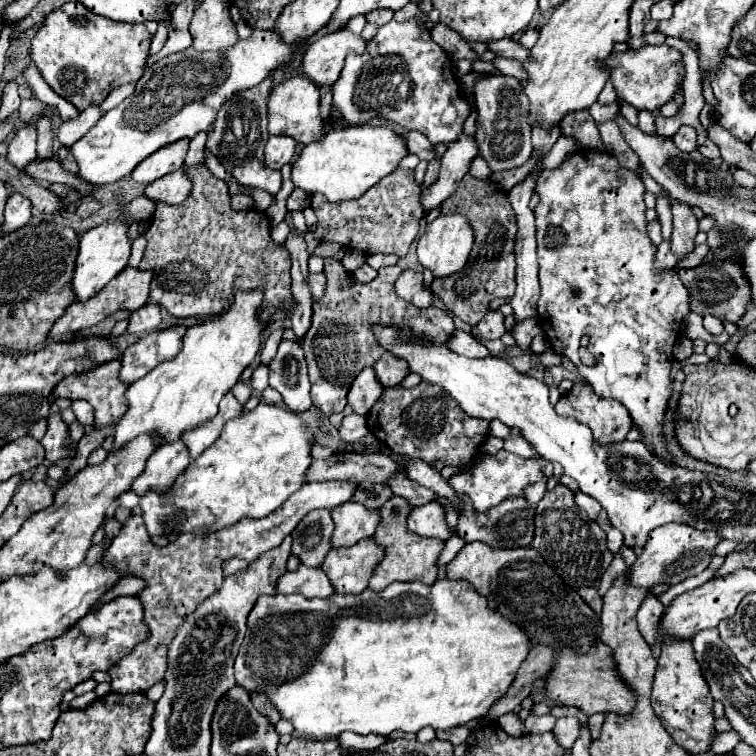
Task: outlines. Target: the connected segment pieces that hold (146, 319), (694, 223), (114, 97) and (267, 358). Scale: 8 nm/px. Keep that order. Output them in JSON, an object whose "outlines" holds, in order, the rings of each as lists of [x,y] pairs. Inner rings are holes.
{"outlines":[[[[148,303],[132,313],[126,333],[134,335],[134,337],[142,337],[150,331],[156,331],[158,325],[160,325],[160,305]]],[[[672,201],[672,215],[674,215],[674,231],[670,239],[672,253],[682,261],[688,253],[694,251],[694,237],[698,233],[698,219],[694,217],[690,205],[682,201]]],[[[128,83],[113,89],[106,99],[99,105],[103,113],[117,107],[127,97],[129,97],[135,89],[135,84]]],[[[277,329],[267,336],[261,350],[261,363],[270,364],[275,357],[280,341],[282,340],[283,332],[284,329]]]]}

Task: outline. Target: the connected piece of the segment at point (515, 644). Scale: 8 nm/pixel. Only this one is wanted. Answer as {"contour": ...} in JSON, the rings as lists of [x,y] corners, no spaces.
{"contour":[[[440,579],[434,585],[424,585],[420,581],[414,583],[392,583],[384,591],[372,591],[366,589],[360,595],[338,595],[326,599],[306,599],[302,595],[272,595],[272,597],[260,597],[254,605],[254,609],[248,615],[248,633],[244,637],[244,643],[240,645],[236,663],[234,663],[234,677],[236,685],[244,687],[250,695],[260,693],[270,699],[274,709],[280,713],[282,719],[290,721],[296,735],[310,737],[310,739],[332,739],[338,737],[342,731],[354,731],[360,735],[376,733],[376,735],[388,735],[396,729],[416,733],[418,729],[430,725],[432,729],[452,729],[458,725],[466,725],[468,721],[480,719],[510,687],[520,663],[526,659],[530,649],[530,641],[524,635],[524,631],[510,623],[500,613],[492,613],[488,609],[486,597],[478,595],[470,583],[466,581],[452,581],[452,579]]]}

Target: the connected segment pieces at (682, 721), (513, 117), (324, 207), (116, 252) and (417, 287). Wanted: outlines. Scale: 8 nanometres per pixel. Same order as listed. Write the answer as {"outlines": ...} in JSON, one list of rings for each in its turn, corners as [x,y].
{"outlines":[[[[690,641],[662,643],[662,653],[658,657],[650,701],[664,729],[670,733],[672,739],[676,739],[676,745],[680,745],[688,755],[702,755],[710,751],[710,745],[716,737],[712,695],[710,695],[708,683],[700,673],[698,661],[694,659],[694,649]]],[[[490,75],[476,83],[476,143],[480,155],[492,171],[508,171],[524,165],[532,155],[530,125],[528,125],[528,99],[520,91],[520,83],[508,75]]],[[[396,169],[384,177],[384,181],[368,189],[360,199],[330,203],[320,193],[316,193],[312,195],[312,209],[318,217],[314,237],[316,241],[336,241],[348,249],[364,251],[366,255],[392,253],[396,257],[406,257],[422,219],[418,195],[420,187],[414,181],[414,173],[406,169]]],[[[116,219],[116,221],[104,221],[102,225],[86,231],[80,237],[76,267],[70,281],[74,297],[76,297],[74,301],[88,301],[98,291],[102,291],[108,285],[108,281],[112,281],[128,265],[132,241],[128,239],[126,231],[128,231],[128,225],[124,223],[124,219]]],[[[402,271],[402,275],[394,283],[396,295],[400,295],[404,301],[416,305],[416,307],[430,307],[432,305],[432,293],[424,287],[422,273],[416,271]]]]}

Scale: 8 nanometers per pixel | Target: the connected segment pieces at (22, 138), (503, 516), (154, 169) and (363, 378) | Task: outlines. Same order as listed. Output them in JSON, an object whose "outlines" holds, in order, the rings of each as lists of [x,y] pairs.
{"outlines":[[[[24,125],[8,143],[6,159],[20,171],[36,159],[36,127]]],[[[514,497],[480,515],[474,515],[472,509],[464,509],[464,513],[460,513],[460,517],[458,517],[456,535],[462,537],[466,543],[480,541],[480,543],[486,543],[486,545],[492,545],[498,549],[528,547],[534,537],[534,507],[528,505],[528,501],[524,497]]],[[[174,141],[172,145],[158,149],[158,153],[152,153],[152,157],[146,157],[144,161],[140,161],[140,165],[136,165],[136,169],[130,173],[130,179],[148,185],[166,173],[178,171],[184,163],[188,143],[190,141]]],[[[368,367],[368,369],[360,371],[356,381],[352,383],[352,389],[348,391],[348,405],[356,413],[366,415],[370,411],[370,407],[376,403],[376,399],[380,399],[382,391],[384,391],[384,387],[378,383],[374,369]]]]}

